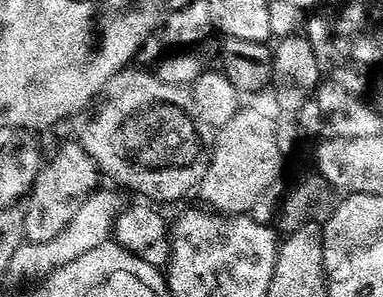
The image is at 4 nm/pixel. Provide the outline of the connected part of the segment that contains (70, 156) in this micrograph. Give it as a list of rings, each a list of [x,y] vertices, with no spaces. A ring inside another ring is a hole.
[[[66,140],[46,162],[44,159],[27,191],[23,202],[24,241],[42,242],[51,240],[51,236],[58,234],[67,225],[67,220],[75,216],[79,204],[83,204],[83,200],[87,200],[87,196],[98,189],[97,178],[99,179],[99,171],[91,156],[87,156],[87,152],[83,152],[77,142]]]

